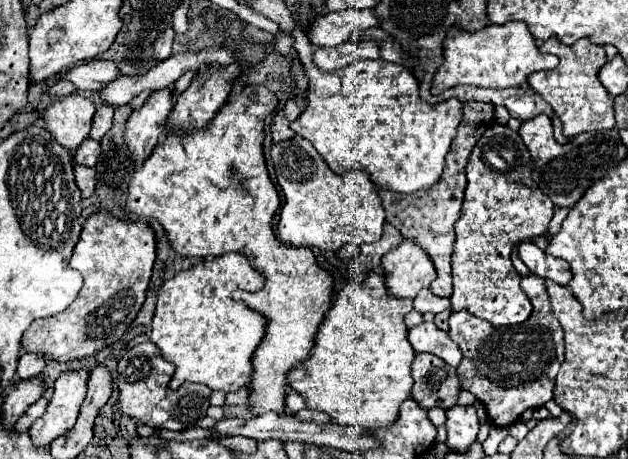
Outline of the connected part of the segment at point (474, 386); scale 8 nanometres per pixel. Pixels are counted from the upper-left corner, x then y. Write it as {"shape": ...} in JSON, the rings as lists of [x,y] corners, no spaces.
{"shape":[[[536,275],[522,277],[520,287],[534,307],[532,315],[520,325],[494,327],[468,311],[450,315],[448,335],[462,351],[462,363],[456,369],[458,381],[462,389],[484,403],[488,419],[496,427],[510,427],[526,409],[536,409],[550,401],[556,373],[564,361],[562,327],[552,313],[542,279]]]}

